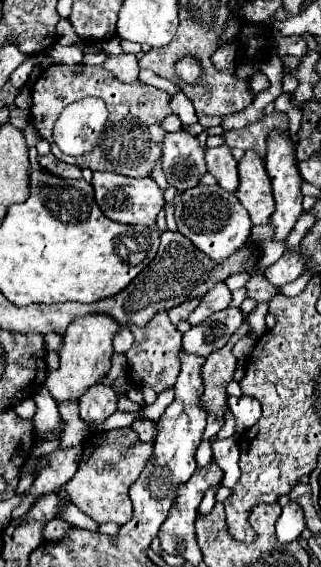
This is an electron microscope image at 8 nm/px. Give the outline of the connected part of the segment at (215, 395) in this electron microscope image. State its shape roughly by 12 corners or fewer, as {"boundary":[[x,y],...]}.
{"boundary":[[235,341],[211,353],[203,367],[199,405],[223,417],[233,381]]}

